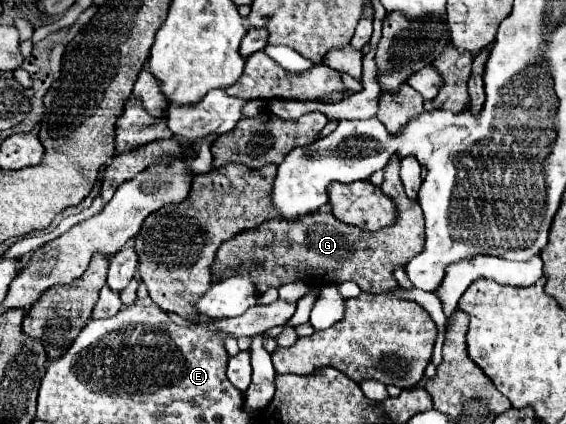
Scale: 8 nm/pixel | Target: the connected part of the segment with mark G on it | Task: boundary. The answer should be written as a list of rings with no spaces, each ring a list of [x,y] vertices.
[[[393,157],[383,171],[385,183],[381,185],[381,191],[389,195],[399,209],[399,219],[393,227],[365,233],[359,227],[349,227],[347,223],[341,223],[331,213],[309,213],[297,217],[295,221],[265,221],[255,229],[235,235],[219,247],[211,267],[211,281],[227,277],[227,269],[239,269],[243,261],[255,261],[255,265],[261,267],[255,269],[251,277],[255,277],[255,287],[259,291],[265,291],[269,287],[279,289],[281,285],[293,281],[305,281],[311,287],[353,281],[361,287],[361,291],[367,293],[397,289],[399,285],[393,277],[393,269],[397,265],[407,265],[415,255],[423,251],[423,213],[421,207],[409,201],[403,191],[403,183],[399,179],[399,159]]]

